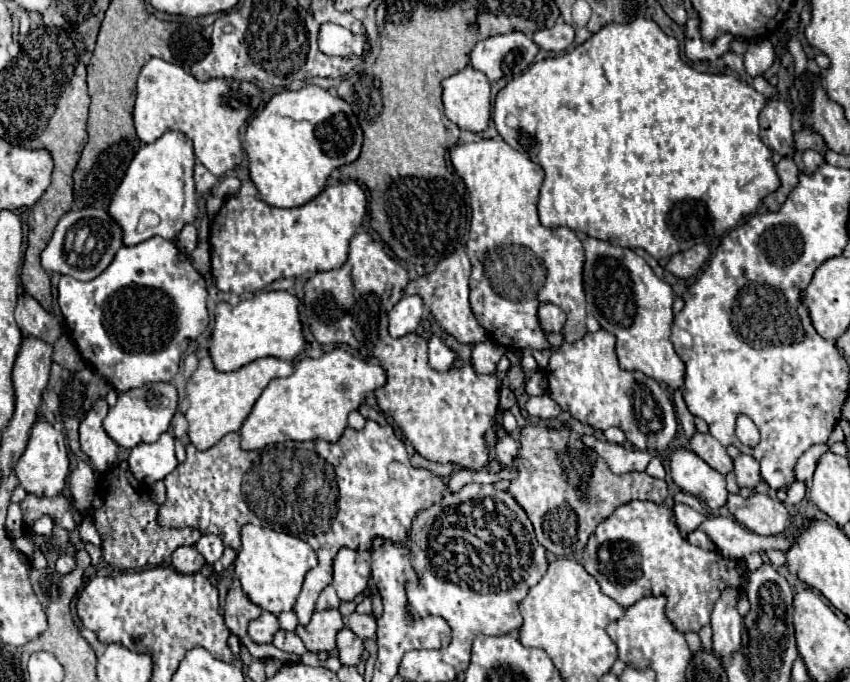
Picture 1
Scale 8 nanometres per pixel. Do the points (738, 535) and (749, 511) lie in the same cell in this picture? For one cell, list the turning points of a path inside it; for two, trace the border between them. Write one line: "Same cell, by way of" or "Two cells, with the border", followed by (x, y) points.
Two cells, with the border (728, 515), (734, 517), (738, 524), (756, 534), (761, 534), (762, 536), (776, 535)

